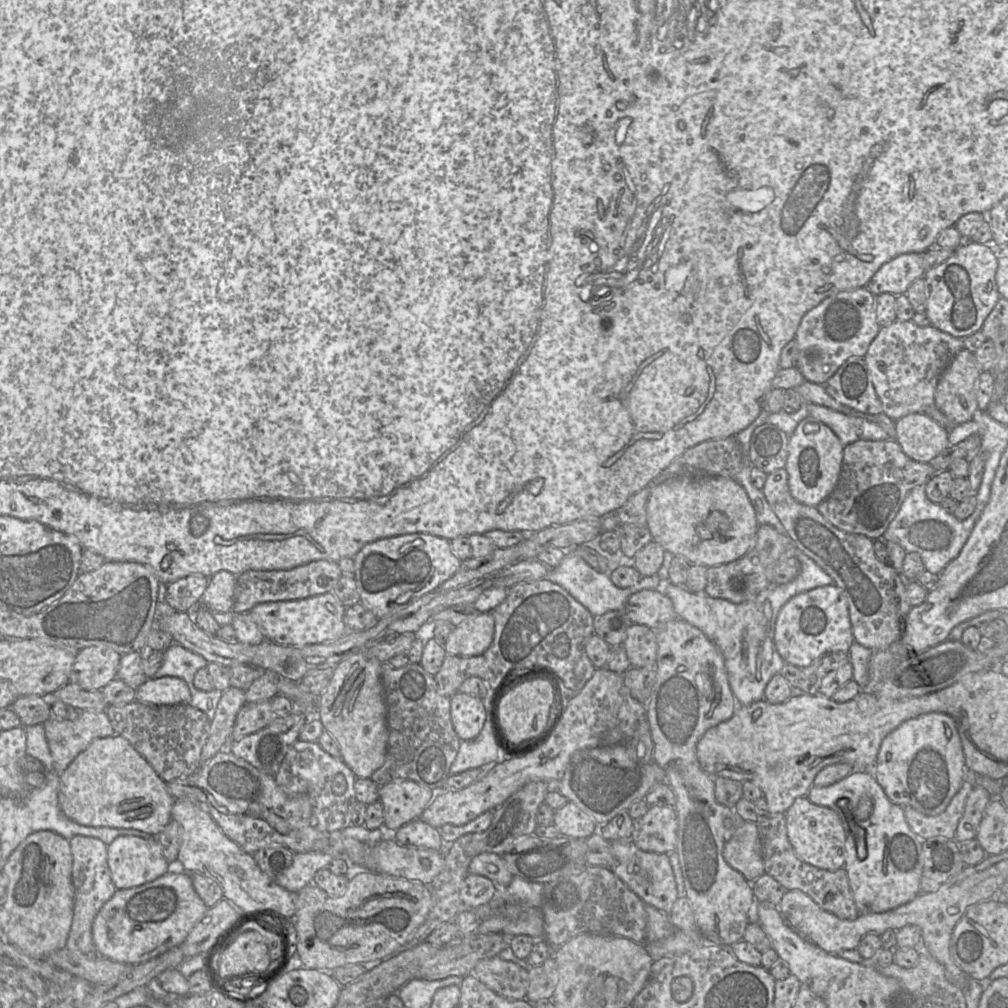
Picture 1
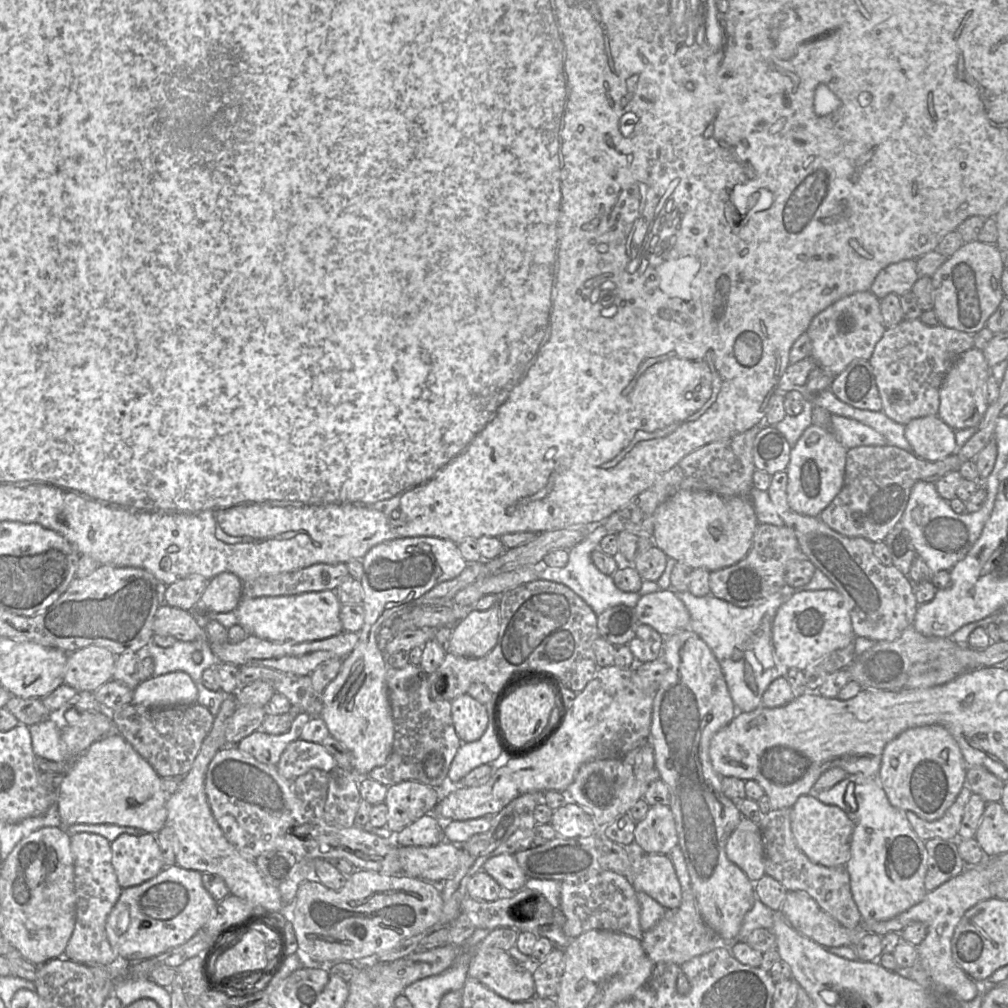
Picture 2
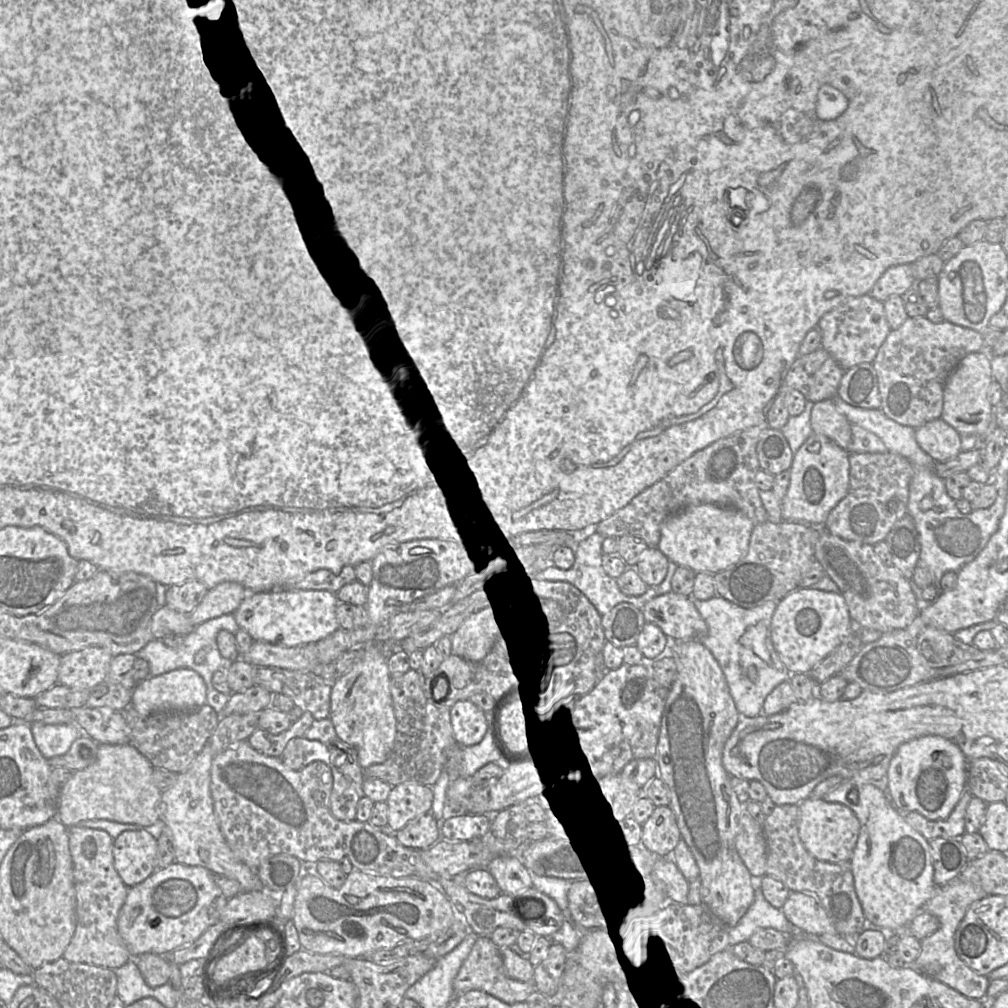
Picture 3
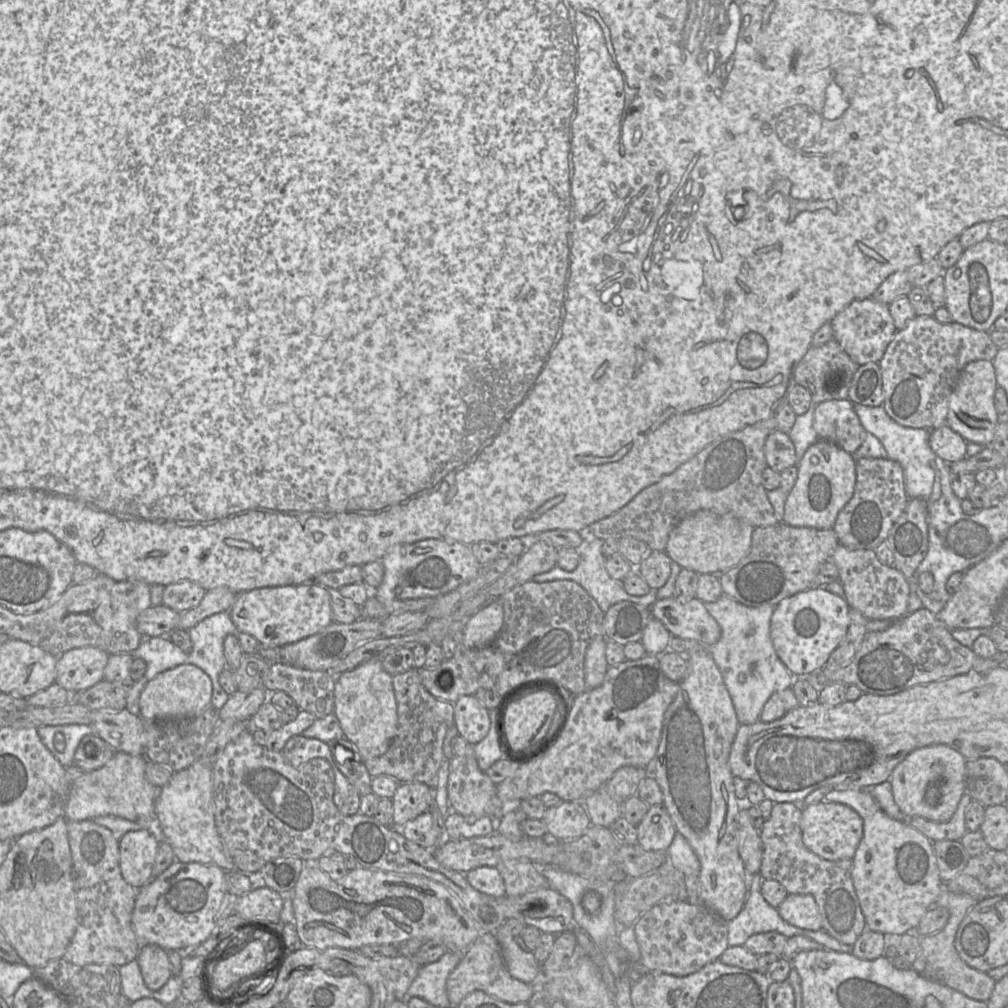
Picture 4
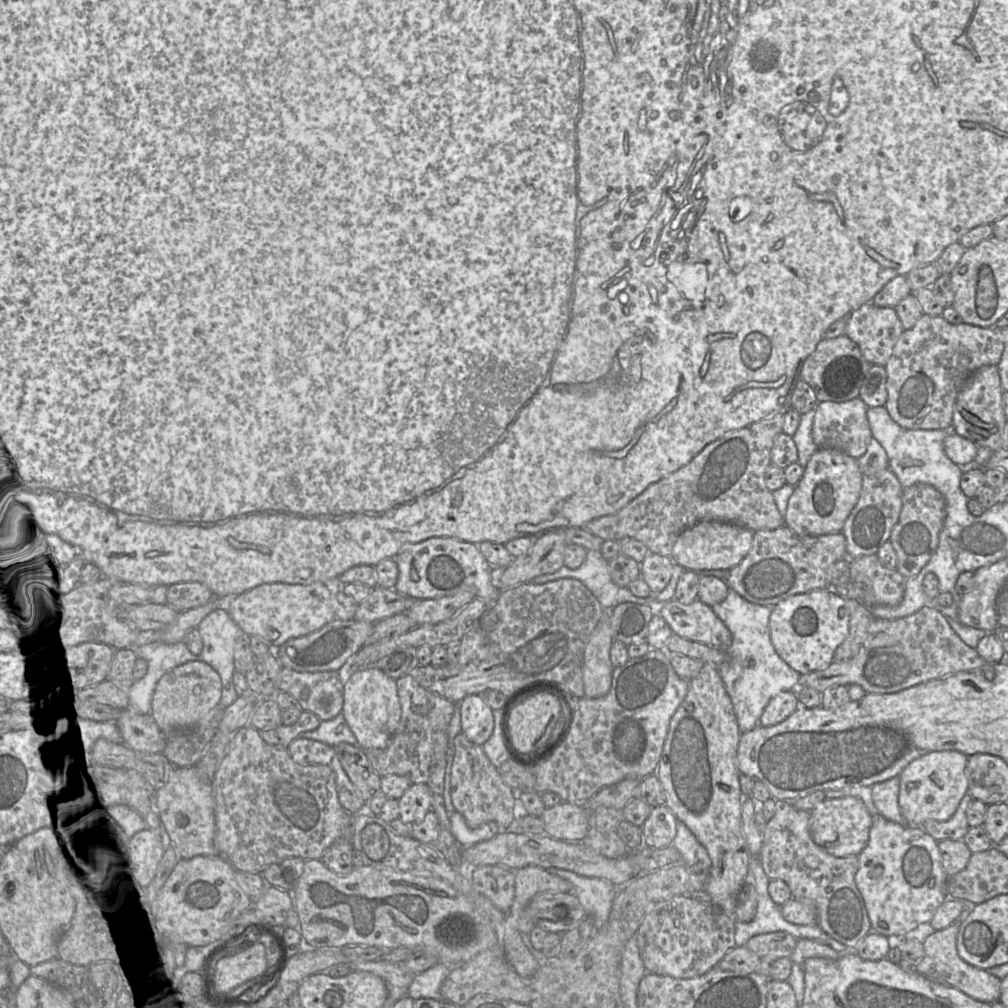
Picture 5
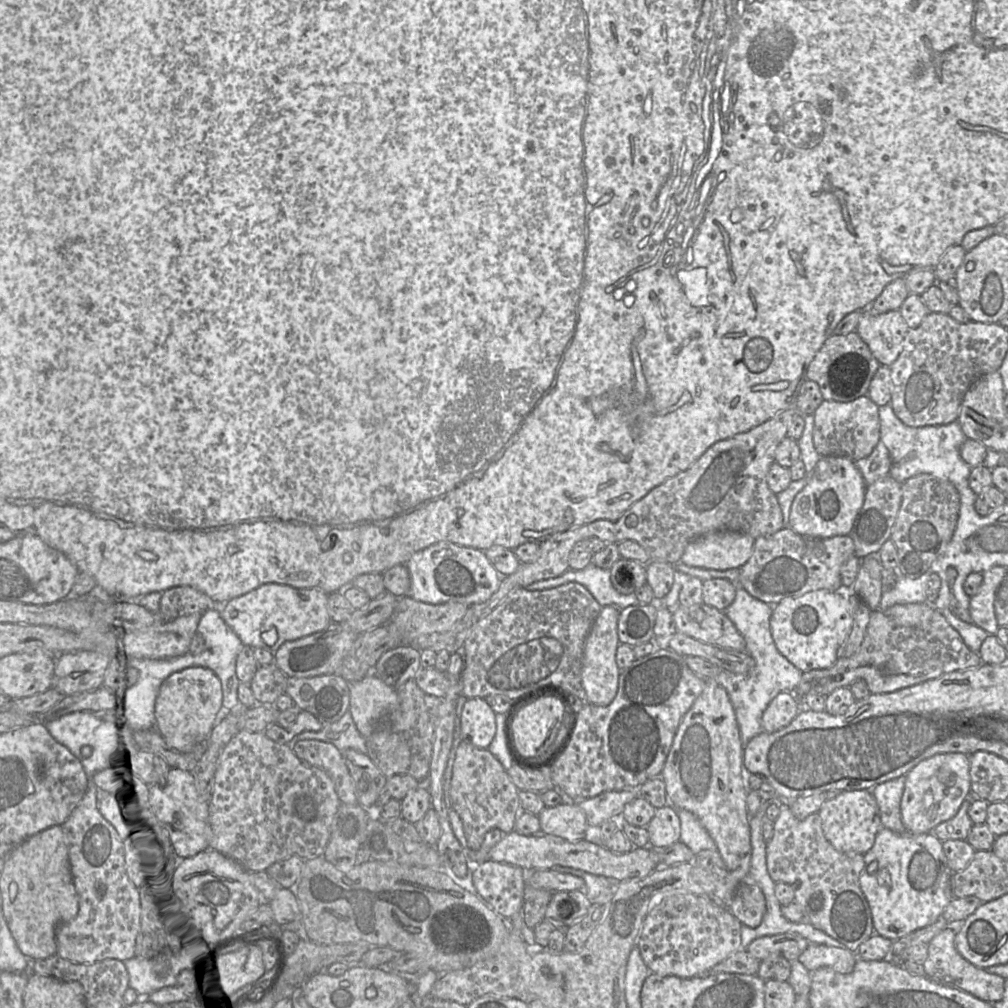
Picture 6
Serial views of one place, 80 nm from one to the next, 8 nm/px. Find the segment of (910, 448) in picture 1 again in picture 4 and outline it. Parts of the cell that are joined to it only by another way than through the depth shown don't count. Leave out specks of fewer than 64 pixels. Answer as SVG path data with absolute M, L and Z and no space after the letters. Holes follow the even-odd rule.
M949 425L929 430L929 445L933 452L944 461L953 463L967 456L967 440Z

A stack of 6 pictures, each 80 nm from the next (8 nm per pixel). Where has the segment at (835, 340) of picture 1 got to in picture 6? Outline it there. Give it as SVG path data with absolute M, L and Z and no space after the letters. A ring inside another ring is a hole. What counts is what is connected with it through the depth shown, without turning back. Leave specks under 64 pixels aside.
M864 310L856 332L878 362L890 367L900 355L909 329L899 310L882 314Z

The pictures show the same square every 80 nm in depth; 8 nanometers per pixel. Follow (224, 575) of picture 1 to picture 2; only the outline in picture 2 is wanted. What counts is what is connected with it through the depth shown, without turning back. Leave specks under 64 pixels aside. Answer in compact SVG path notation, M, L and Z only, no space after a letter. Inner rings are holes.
M222 572L209 579L200 600L194 608L196 615L200 613L228 613L236 610L242 599L243 581L234 573Z

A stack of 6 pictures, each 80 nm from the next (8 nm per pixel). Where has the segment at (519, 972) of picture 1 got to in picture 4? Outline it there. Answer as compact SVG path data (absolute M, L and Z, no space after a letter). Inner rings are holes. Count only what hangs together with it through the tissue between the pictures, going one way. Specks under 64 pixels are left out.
M481 933L457 967L450 973L446 982L448 999L452 1006L459 1003L471 992L480 990L486 994L510 1004L528 1003L537 987L513 978L504 961L501 946L493 933Z

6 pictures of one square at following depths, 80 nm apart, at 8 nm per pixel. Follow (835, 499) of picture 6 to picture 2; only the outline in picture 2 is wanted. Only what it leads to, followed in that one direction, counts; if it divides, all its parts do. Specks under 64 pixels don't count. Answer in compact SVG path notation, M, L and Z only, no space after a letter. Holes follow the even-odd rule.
M811 424L803 432L791 448L785 470L788 474L787 499L792 510L802 515L819 517L842 489L847 450L831 430Z

